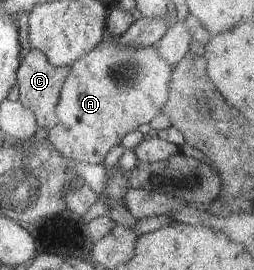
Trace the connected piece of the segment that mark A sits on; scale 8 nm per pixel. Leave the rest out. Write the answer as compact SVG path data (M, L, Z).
M99 43L70 67L56 105L58 122L49 130L46 139L63 157L78 162L103 164L107 153L114 145L121 143L121 139L127 133L143 123L149 123L153 117L161 113L168 98L168 87L173 71L174 67L158 54L156 44L149 47L127 48L120 43L110 47Z

